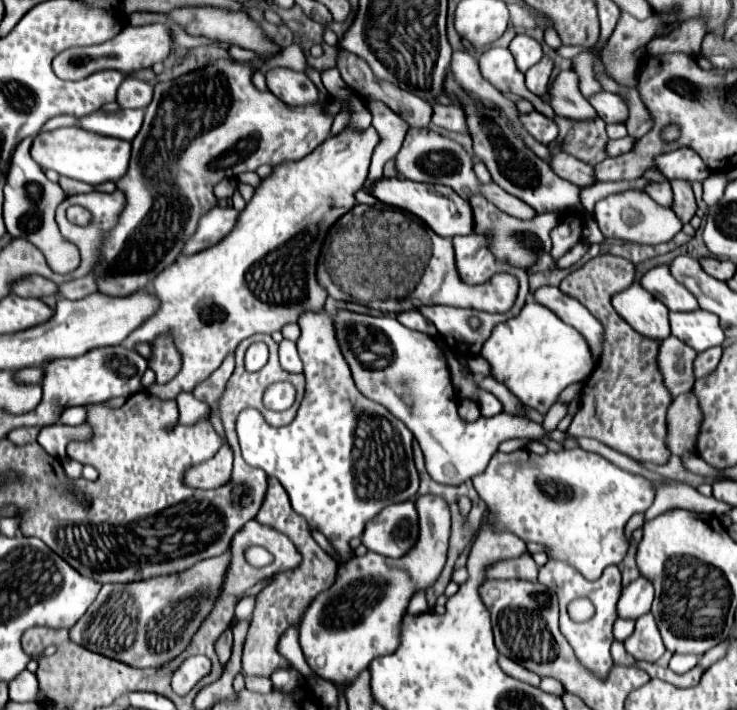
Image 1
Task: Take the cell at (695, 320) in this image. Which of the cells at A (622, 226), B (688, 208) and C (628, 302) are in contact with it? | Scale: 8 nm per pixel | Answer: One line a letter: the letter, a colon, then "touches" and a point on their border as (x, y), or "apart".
A: apart
B: apart
C: touches (668, 322)

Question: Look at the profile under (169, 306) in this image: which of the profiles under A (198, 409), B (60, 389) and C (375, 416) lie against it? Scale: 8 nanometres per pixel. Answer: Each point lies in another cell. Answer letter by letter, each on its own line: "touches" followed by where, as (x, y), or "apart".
A: touches (181, 392)
B: touches (126, 347)
C: touches (308, 310)

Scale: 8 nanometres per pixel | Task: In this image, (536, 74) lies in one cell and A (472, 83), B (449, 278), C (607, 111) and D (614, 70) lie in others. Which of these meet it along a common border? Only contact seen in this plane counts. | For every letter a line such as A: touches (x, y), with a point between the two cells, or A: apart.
A: apart
B: apart
C: apart
D: apart

